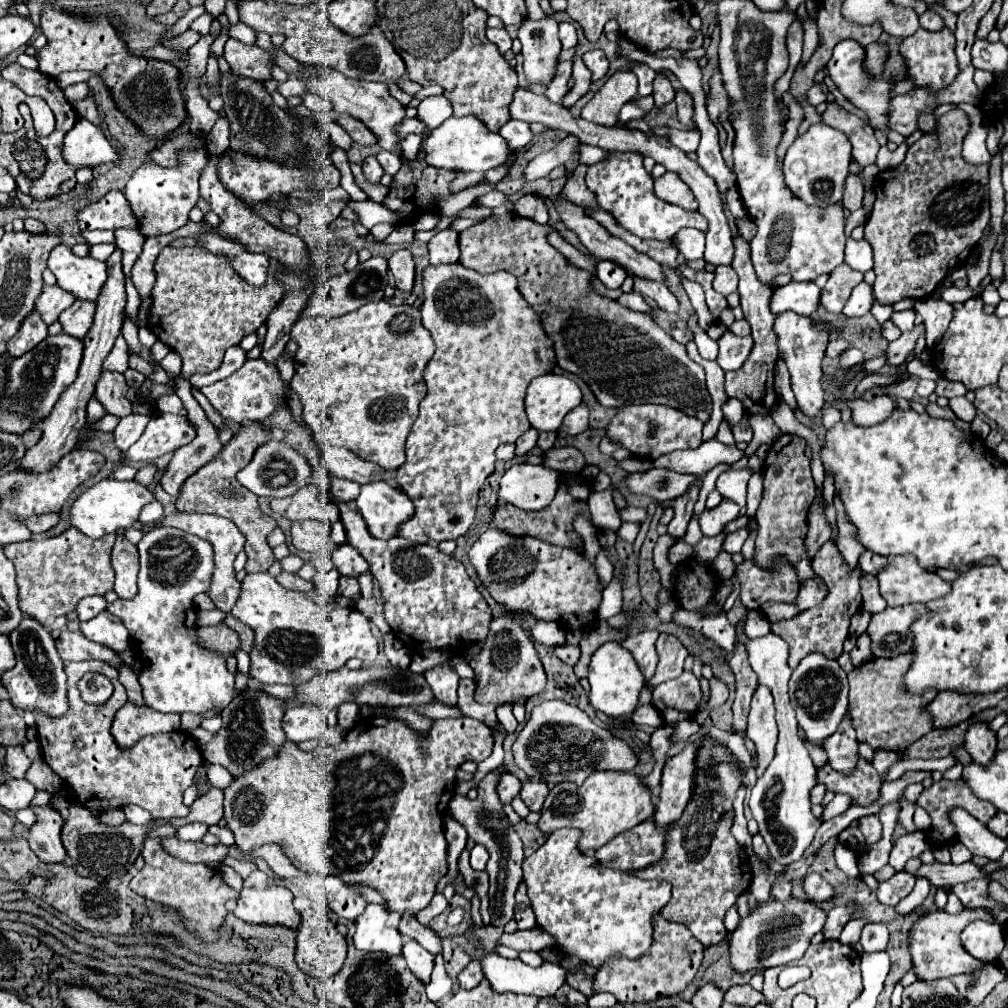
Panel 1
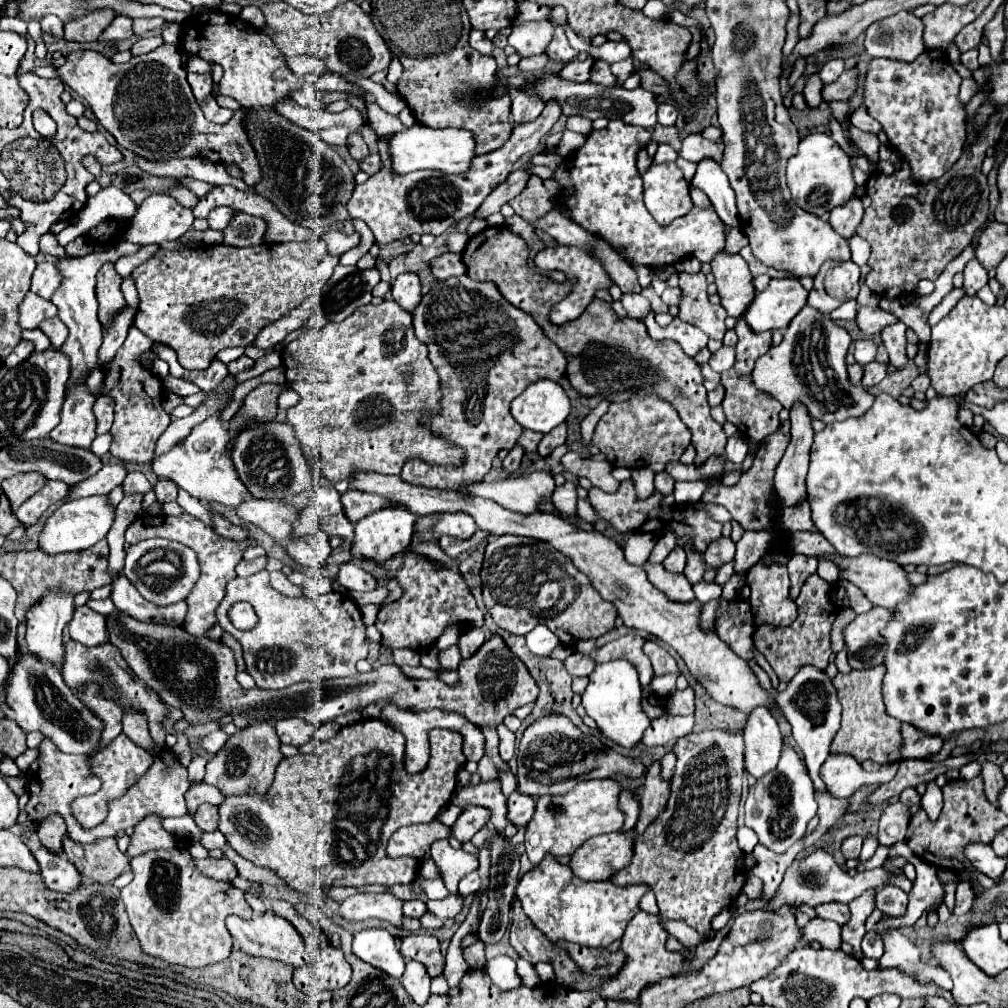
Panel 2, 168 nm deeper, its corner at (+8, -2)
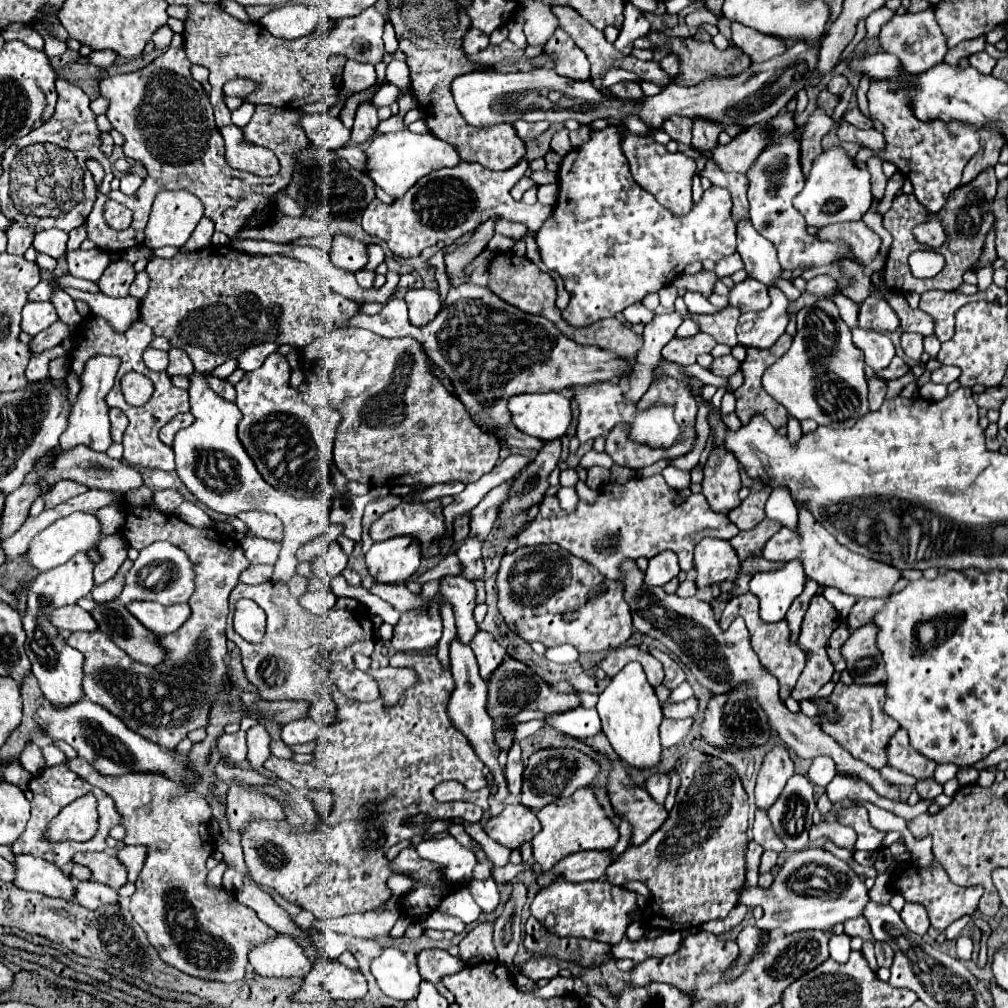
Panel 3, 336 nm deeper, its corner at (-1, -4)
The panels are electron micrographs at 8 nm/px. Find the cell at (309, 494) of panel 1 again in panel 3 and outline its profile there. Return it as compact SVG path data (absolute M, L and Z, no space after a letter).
M241 512L237 516L247 530L255 536L255 538L265 538L265 540L279 540L283 534L281 530L281 522L273 516L273 514L265 514L265 512Z

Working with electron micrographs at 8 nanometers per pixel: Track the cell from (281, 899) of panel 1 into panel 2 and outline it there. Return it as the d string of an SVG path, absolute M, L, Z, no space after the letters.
M268 910L264 914L254 914L252 920L244 920L242 916L228 916L226 926L230 930L230 934L236 938L238 946L248 952L250 956L262 956L262 958L274 958L274 960L282 960L288 962L292 966L302 966L310 960L304 942L300 938L300 934L296 932L296 928L284 920L282 916L278 916L274 910Z

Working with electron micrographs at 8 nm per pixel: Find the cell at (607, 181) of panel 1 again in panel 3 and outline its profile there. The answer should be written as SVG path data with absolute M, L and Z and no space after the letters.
M607 126L605 130L591 130L589 142L573 148L561 162L559 170L559 198L551 218L535 234L543 264L557 272L571 300L563 310L563 318L573 326L589 326L601 318L613 318L627 306L641 302L651 292L669 286L687 264L711 258L719 262L735 254L735 224L731 220L731 194L721 186L711 186L701 200L685 216L675 216L665 210L647 190L637 186L629 172L629 162L621 152L621 130Z

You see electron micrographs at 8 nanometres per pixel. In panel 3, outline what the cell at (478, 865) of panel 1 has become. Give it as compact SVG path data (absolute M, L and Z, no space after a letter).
M489 878L489 880L485 880L485 882L473 880L473 882L469 884L469 892L471 892L471 896L475 898L475 902L479 904L481 912L485 912L485 914L495 912L497 906L501 904L501 896L499 896L499 892L497 892L497 884L495 884L493 878Z

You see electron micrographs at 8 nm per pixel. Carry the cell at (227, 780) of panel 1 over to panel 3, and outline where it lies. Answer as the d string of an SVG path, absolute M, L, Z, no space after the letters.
M83 758L67 760L67 766L69 770L75 770L79 778L85 778L89 784L101 788L113 798L113 802L117 804L117 814L121 816L121 826L125 828L123 844L147 848L145 866L135 884L137 890L129 900L129 912L133 914L133 920L145 930L149 942L155 946L161 960L185 974L203 980L217 980L225 984L243 980L249 962L249 950L261 942L267 942L269 938L275 938L277 932L265 926L257 918L257 914L253 914L253 910L241 906L233 896L229 896L227 890L215 892L205 886L205 862L213 854L213 840L209 834L211 806L207 804L207 800L199 792L183 792L179 784L173 784L161 774L125 774L119 778L101 776Z

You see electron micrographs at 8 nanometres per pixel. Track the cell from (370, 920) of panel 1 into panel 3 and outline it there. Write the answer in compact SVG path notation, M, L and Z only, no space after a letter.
M383 948L383 954L373 960L371 972L381 992L401 1002L413 1000L423 980L417 970L417 964L409 962L407 956L397 948Z

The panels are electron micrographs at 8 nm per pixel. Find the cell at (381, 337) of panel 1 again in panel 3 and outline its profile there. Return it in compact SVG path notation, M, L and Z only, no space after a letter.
M353 326L339 328L339 330L333 330L329 334L325 334L317 342L311 342L309 346L305 346L301 350L301 370L307 374L307 384L309 384L307 386L307 402L311 406L335 406L343 414L343 422L339 426L333 456L335 456L337 468L341 470L341 474L345 474L347 480L355 480L355 482L367 484L371 488L377 488L377 486L393 488L393 486L399 486L399 484L433 486L437 482L463 482L463 484L469 484L469 482L477 482L481 476L489 474L493 470L493 466L497 464L497 460L499 460L499 450L501 450L499 438L493 436L491 432L481 430L471 420L471 416L465 410L463 402L459 398L455 398L453 394L449 394L447 388L431 374L427 356L423 352L421 344L417 340L413 340L413 338L393 338L393 340L389 340L389 338L383 338L383 336L373 334L369 330L363 330L363 328L353 328Z

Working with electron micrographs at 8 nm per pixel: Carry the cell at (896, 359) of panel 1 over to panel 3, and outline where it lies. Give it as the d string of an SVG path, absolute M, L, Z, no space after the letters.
M873 376L869 378L869 410L879 410L879 406L885 400L885 392L887 392L887 382Z

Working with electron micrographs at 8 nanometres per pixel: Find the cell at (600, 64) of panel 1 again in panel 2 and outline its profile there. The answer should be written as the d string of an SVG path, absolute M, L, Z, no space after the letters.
M596 60L594 66L592 66L590 82L602 84L602 86L612 86L612 84L616 84L614 74L610 72L610 64L606 64L606 62L602 62L602 60Z

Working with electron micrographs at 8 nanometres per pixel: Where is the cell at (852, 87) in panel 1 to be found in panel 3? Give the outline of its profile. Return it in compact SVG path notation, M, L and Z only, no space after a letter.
M833 76L827 84L827 90L835 96L841 96L845 92L845 88L847 88L847 78L845 76Z

